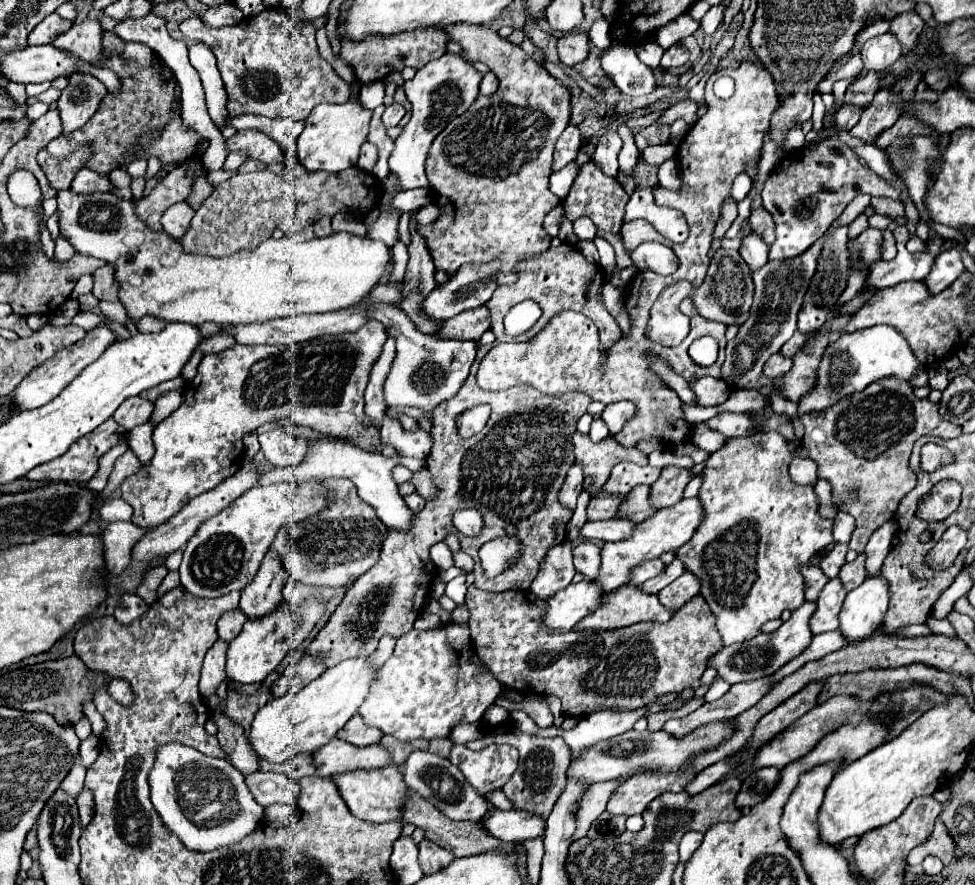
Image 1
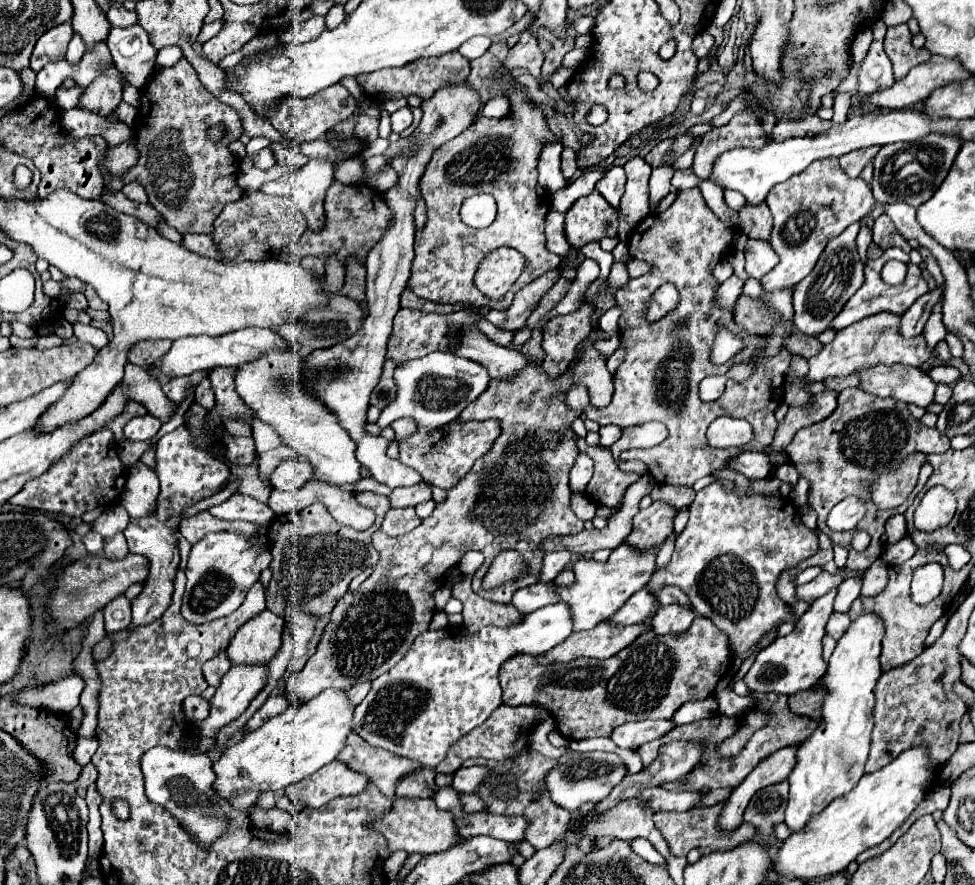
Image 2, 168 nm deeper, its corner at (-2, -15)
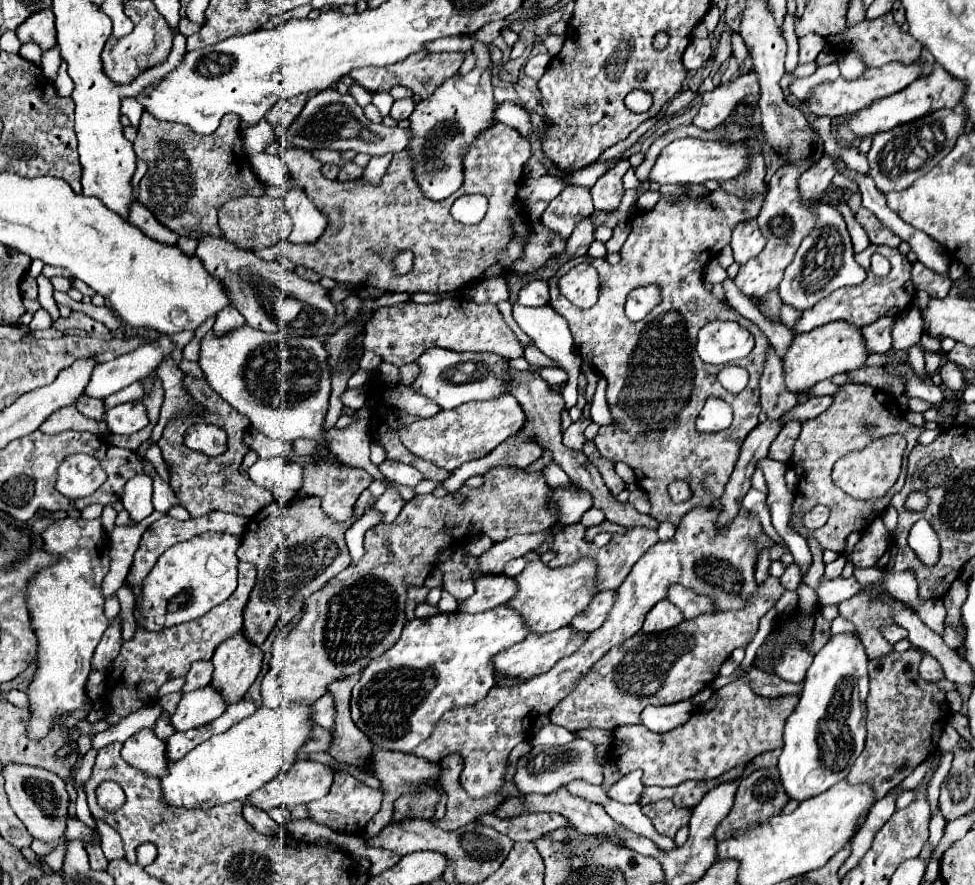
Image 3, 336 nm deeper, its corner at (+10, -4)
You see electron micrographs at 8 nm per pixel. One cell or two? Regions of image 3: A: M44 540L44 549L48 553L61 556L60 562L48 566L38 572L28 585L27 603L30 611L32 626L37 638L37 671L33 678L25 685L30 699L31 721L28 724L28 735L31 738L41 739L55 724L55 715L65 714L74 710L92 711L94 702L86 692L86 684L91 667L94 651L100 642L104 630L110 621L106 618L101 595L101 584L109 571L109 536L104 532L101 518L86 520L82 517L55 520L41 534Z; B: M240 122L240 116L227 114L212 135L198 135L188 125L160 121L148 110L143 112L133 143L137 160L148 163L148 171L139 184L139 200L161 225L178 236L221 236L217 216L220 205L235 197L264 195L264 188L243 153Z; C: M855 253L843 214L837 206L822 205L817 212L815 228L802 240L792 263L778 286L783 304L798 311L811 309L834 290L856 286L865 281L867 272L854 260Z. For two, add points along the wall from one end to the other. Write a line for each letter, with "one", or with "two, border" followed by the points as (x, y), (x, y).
A: one
B: one
C: one

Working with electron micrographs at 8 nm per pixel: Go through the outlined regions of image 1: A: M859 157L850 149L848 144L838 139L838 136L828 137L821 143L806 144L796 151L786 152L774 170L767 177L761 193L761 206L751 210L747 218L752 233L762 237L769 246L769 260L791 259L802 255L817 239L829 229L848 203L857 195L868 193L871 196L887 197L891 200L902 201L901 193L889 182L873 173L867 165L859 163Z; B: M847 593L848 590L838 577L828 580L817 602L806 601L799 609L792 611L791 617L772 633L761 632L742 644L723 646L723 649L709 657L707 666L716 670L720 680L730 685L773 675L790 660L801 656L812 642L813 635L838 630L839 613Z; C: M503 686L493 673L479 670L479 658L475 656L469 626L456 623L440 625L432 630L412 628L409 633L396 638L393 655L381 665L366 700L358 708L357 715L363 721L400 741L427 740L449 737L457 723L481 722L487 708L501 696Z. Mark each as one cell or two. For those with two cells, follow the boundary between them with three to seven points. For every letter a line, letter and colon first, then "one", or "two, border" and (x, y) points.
A: two, border (761, 206), (772, 217), (774, 224), (774, 239), (771, 246)
B: two, border (817, 602), (809, 616), (808, 622), (809, 630), (813, 634)
C: one

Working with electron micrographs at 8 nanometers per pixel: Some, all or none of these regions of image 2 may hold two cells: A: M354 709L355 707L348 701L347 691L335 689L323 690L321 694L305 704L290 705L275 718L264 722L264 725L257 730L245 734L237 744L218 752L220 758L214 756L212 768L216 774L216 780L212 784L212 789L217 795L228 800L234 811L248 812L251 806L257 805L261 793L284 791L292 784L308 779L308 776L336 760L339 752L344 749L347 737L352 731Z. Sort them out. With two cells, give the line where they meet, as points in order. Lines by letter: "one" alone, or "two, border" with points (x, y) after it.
A: one

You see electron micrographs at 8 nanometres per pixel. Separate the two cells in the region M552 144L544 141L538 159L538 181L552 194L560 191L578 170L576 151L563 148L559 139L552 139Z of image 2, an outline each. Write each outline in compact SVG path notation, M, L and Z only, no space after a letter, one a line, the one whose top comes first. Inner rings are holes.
M552 139L552 144L544 141L543 147L540 151L538 159L538 181L552 194L560 191L567 185L568 181L565 180L561 171L561 155L563 152L563 145L559 139Z
M563 148L561 155L561 171L562 174L568 182L570 178L576 174L578 170L576 151L571 150L571 148Z

